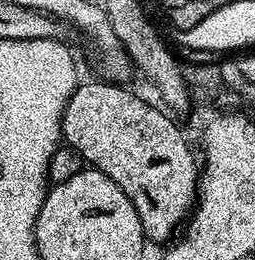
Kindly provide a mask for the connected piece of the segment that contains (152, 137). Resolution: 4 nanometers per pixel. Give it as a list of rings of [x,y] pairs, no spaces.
[[[81,82],[70,97],[60,122],[63,142],[76,150],[89,168],[110,177],[110,181],[114,181],[114,185],[118,185],[122,193],[130,197],[138,213],[138,221],[142,221],[145,240],[152,242],[153,239],[156,243],[167,244],[185,226],[198,198],[197,152],[196,155],[192,152],[187,137],[180,132],[179,125],[172,120],[175,118],[167,110],[161,109],[155,102],[152,104],[139,99],[134,92],[127,91],[119,82],[99,82]]]

